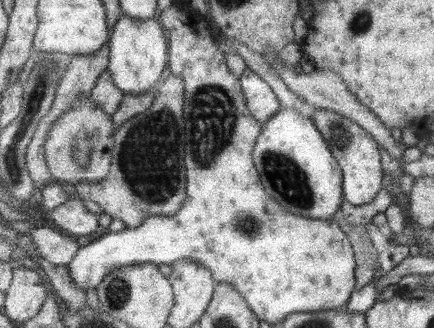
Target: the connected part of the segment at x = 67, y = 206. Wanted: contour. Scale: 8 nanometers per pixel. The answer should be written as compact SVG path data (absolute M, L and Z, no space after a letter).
M73 198L50 212L52 219L70 235L91 235L101 229L100 216L87 209L85 200Z

